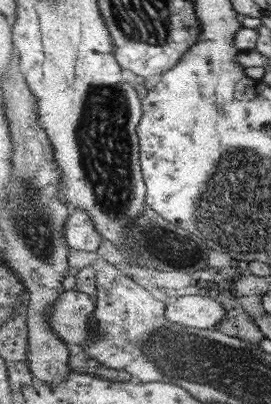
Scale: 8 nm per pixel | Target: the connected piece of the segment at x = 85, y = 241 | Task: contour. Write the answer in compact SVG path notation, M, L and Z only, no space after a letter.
M72 209L72 212L67 224L69 247L74 250L87 250L88 252L100 250L104 237L98 231L91 214L83 209Z

